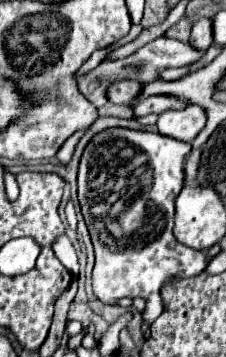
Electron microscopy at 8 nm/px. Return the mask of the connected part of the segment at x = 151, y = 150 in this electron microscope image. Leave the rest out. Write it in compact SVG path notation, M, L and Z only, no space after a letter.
M112 127L92 137L78 167L78 199L96 251L96 265L92 273L94 295L106 305L114 305L120 297L142 297L146 301L142 315L144 323L148 325L152 325L162 313L162 285L172 279L194 277L202 273L208 263L206 251L194 251L186 245L180 245L172 233L174 199L184 187L184 157L188 151L190 143L176 141L160 133Z

